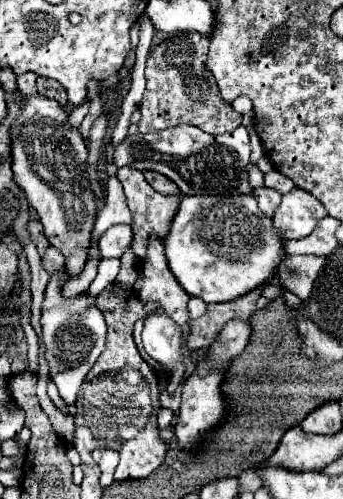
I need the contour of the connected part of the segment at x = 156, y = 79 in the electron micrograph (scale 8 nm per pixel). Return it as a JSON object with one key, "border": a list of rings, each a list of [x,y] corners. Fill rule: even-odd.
{"border":[[[197,32],[175,34],[155,48],[147,56],[145,80],[147,90],[141,100],[141,122],[139,130],[159,132],[179,124],[197,126],[209,134],[225,134],[241,124],[241,114],[233,110],[231,104],[219,96],[217,82],[209,70],[205,70],[205,60],[209,54],[209,36]]]}

